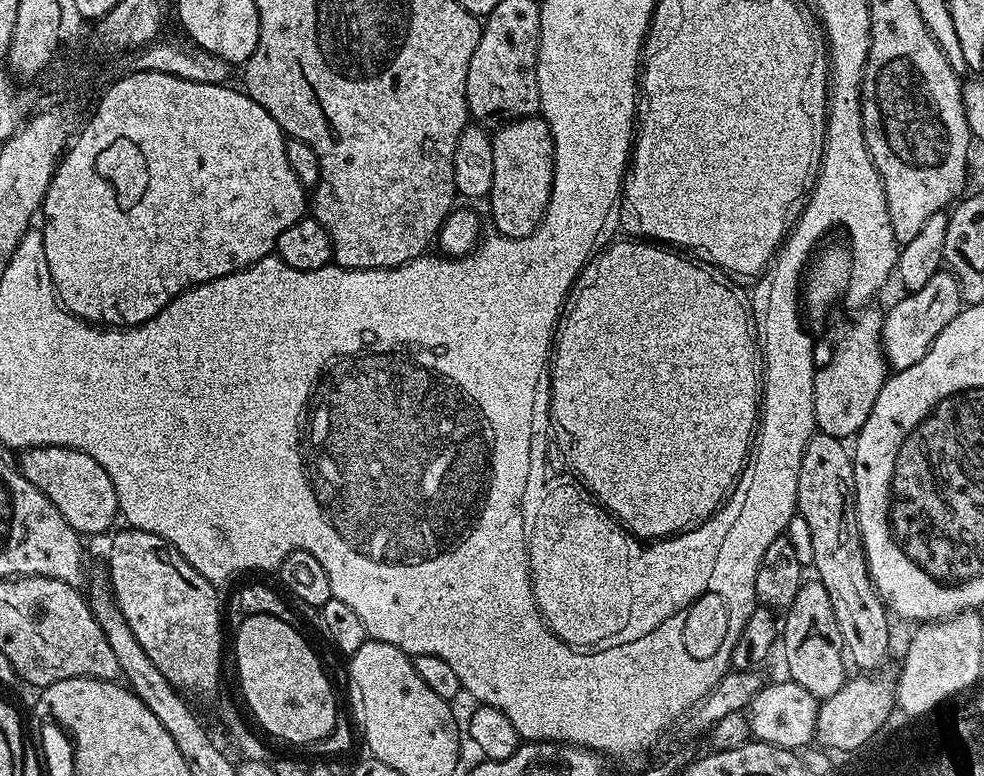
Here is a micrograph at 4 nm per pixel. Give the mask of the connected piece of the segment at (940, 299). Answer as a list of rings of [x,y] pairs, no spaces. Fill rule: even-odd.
[[[941,270],[922,286],[922,290],[901,295],[901,300],[884,316],[884,325],[880,331],[880,347],[884,350],[885,361],[892,372],[901,372],[914,362],[922,362],[928,348],[954,322],[960,312],[962,301],[960,287],[951,272]]]

